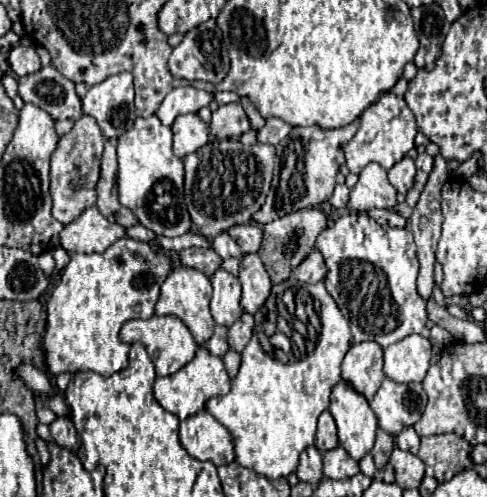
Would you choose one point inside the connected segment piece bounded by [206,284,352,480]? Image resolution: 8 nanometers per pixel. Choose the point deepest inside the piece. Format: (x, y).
(271, 411)

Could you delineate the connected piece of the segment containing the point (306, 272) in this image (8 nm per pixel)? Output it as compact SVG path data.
M312 250L312 254L294 270L294 276L304 284L316 284L324 280L326 274L328 274L328 268L318 250Z

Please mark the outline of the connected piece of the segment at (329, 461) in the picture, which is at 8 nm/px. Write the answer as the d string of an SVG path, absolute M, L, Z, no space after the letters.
M338 446L324 454L324 476L332 480L348 480L360 472L358 464L348 456L348 452Z

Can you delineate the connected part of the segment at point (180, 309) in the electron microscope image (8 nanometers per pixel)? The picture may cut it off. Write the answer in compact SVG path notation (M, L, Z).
M180 266L176 270L170 272L170 276L166 278L166 282L162 284L162 292L156 304L156 316L176 316L180 318L188 330L192 332L194 340L202 346L214 332L214 320L210 316L210 298L212 298L212 284L210 278L204 276L204 272L194 270L194 268L186 268Z

